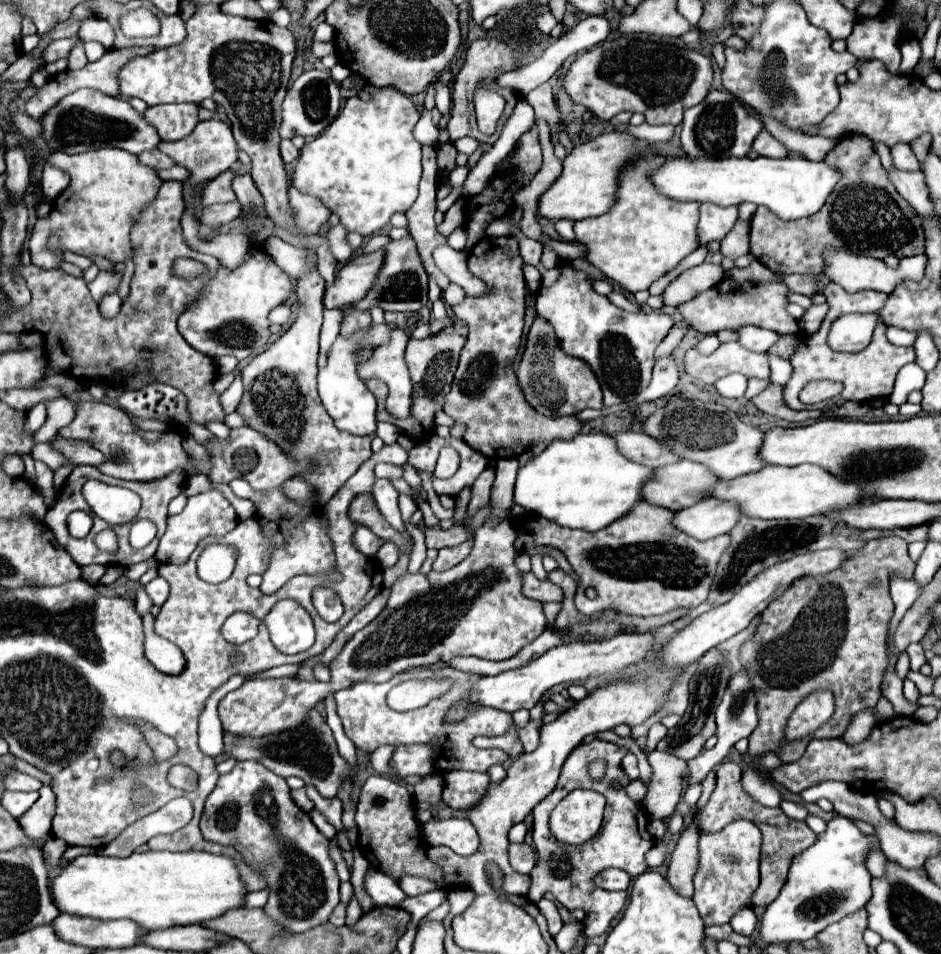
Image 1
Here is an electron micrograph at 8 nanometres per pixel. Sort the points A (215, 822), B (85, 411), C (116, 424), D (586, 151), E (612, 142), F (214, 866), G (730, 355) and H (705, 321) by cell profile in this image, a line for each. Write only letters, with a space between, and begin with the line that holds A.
A
B C
D E
F
G
H

